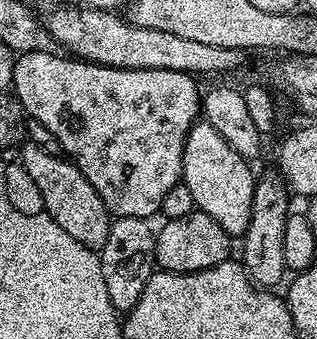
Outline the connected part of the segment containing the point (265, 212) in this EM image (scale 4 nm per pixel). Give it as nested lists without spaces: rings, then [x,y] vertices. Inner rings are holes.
[[[272,171],[264,177],[260,176],[255,182],[253,191],[253,207],[249,215],[249,227],[243,232],[243,257],[241,264],[246,269],[252,281],[260,287],[275,287],[282,279],[283,273],[288,272],[285,263],[285,223],[293,212],[292,194],[289,192],[287,182],[278,172]]]

